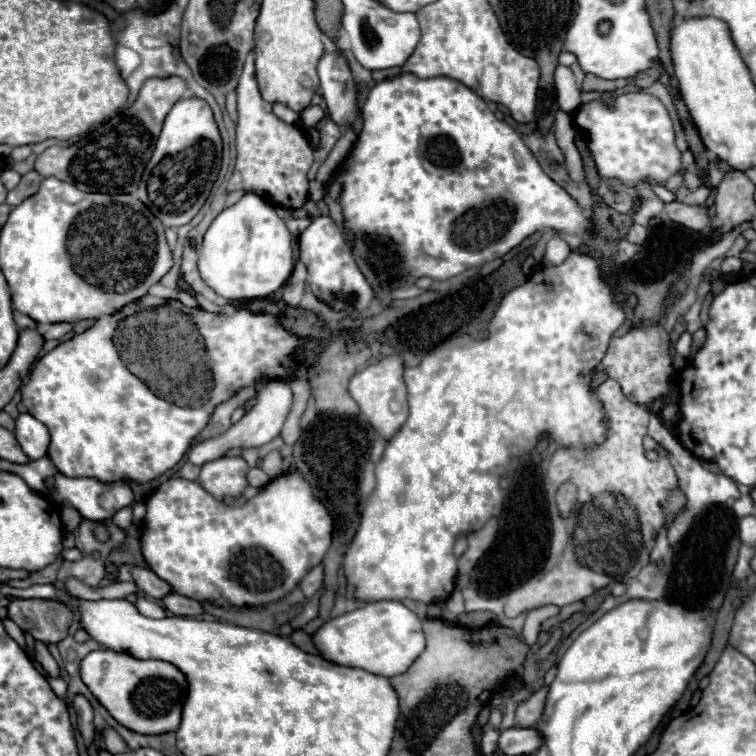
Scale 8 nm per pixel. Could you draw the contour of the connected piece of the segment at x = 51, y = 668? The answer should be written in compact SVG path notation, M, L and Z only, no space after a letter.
M34 642L34 656L36 656L36 660L46 668L46 672L50 674L50 676L58 676L60 672L58 672L58 664L56 664L56 660L52 658L52 654L48 652L48 648L42 644L42 642Z

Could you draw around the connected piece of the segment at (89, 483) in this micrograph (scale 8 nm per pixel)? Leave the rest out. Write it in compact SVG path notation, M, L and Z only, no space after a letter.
M56 474L56 502L70 502L84 518L102 522L134 502L134 492L124 480L100 482L96 478L68 478Z

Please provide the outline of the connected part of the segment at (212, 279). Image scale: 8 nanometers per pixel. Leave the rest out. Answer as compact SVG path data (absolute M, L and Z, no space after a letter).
M254 192L244 194L234 206L224 208L204 234L200 250L200 276L228 300L266 298L274 294L294 270L292 236L274 206Z

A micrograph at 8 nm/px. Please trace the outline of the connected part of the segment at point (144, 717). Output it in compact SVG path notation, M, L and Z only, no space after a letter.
M100 648L82 660L80 674L100 704L126 728L140 734L164 734L178 730L182 706L188 696L188 682L174 664L162 660L138 660L128 652Z

